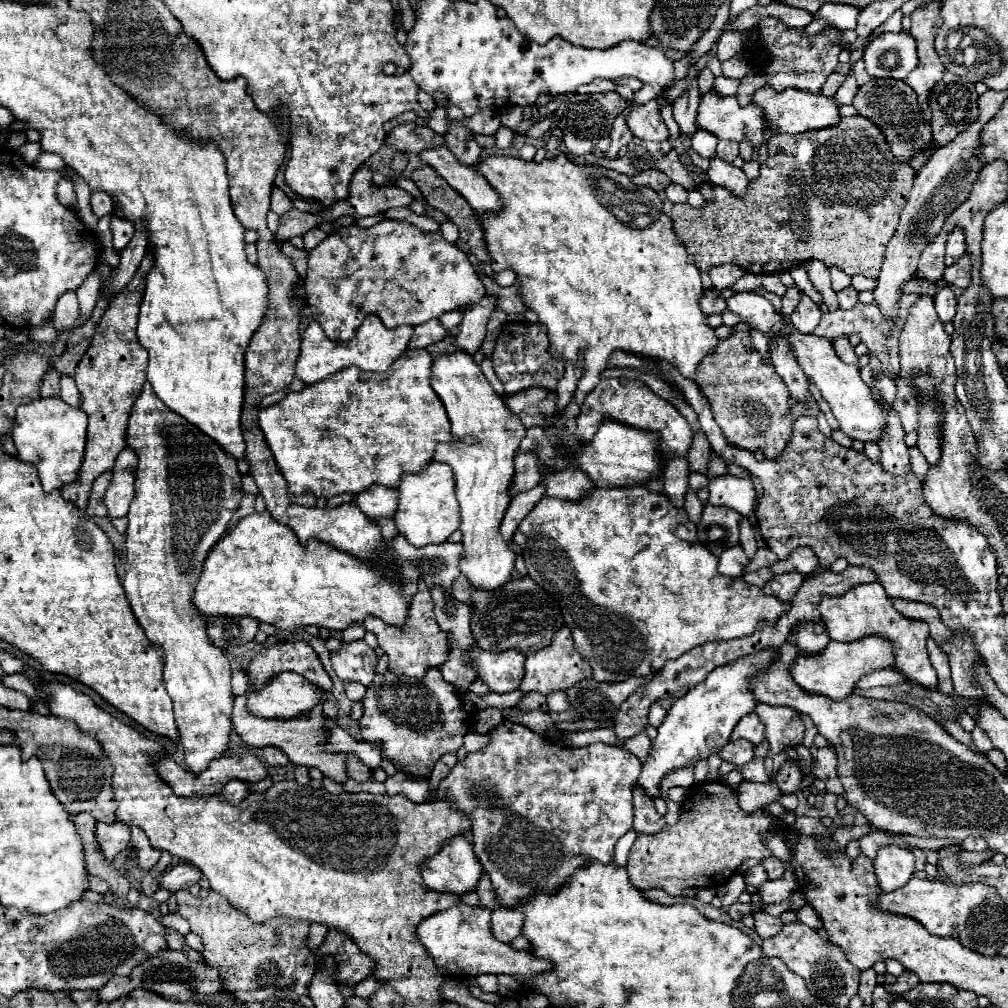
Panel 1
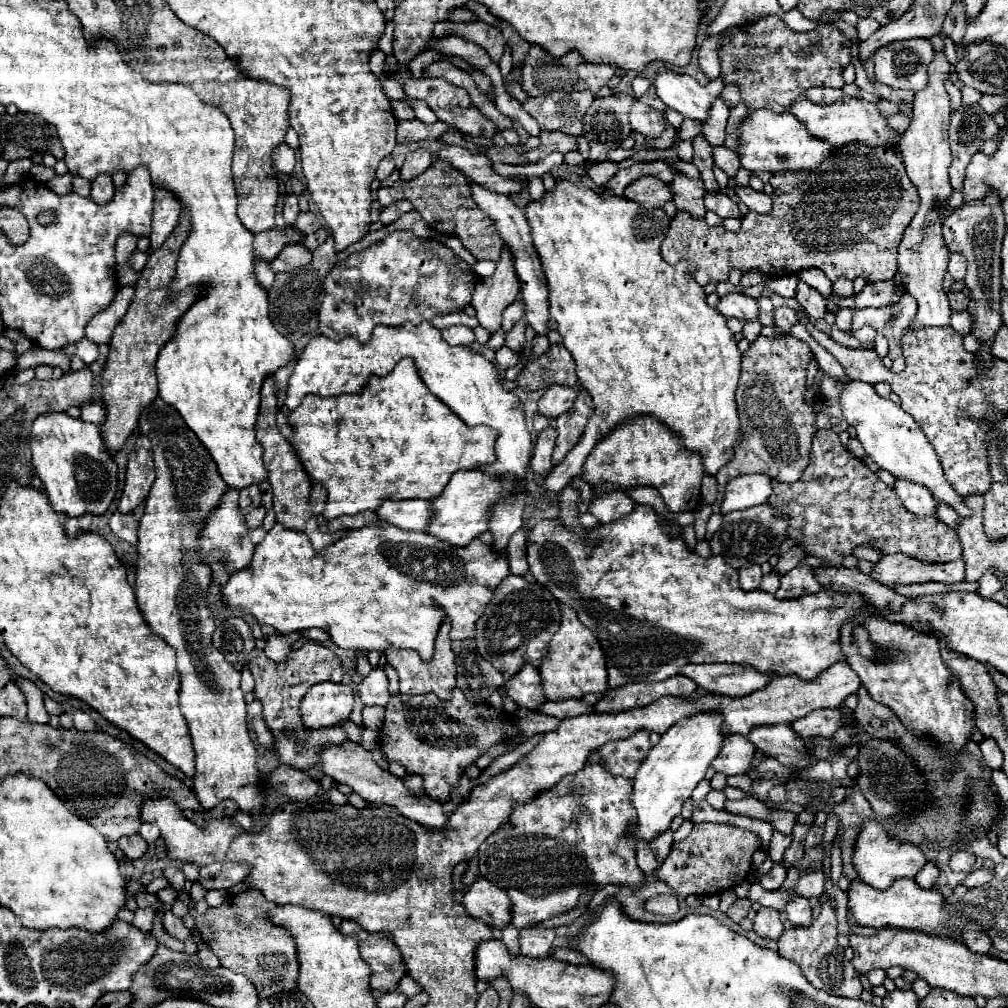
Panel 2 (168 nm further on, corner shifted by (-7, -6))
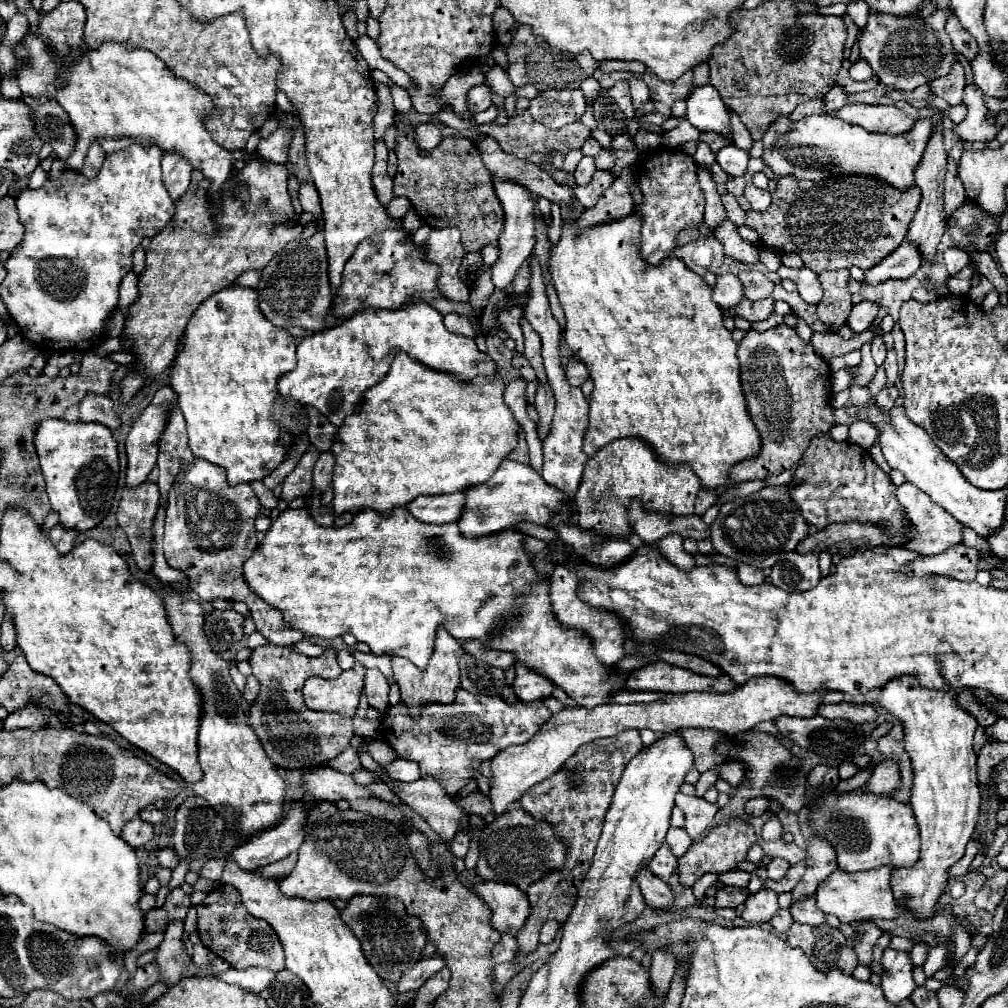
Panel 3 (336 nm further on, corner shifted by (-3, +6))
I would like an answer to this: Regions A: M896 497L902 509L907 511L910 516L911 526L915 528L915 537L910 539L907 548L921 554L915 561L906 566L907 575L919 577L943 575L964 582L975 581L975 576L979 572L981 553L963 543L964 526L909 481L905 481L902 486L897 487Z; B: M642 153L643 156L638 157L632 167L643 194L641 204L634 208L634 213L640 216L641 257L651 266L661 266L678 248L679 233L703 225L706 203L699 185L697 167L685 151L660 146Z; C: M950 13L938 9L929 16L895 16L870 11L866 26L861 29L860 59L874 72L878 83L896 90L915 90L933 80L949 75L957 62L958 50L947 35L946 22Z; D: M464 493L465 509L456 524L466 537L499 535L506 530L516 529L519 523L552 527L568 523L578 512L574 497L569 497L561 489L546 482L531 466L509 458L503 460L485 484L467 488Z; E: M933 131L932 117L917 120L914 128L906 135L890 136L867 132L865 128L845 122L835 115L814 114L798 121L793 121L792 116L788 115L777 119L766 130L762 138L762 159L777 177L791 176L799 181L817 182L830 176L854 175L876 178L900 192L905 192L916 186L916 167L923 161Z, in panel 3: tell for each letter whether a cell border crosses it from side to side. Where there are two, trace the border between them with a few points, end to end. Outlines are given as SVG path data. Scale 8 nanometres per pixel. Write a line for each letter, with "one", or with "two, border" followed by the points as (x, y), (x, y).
A: two, border (962, 543), (955, 544), (940, 553), (921, 555)
B: one
C: one
D: one
E: one

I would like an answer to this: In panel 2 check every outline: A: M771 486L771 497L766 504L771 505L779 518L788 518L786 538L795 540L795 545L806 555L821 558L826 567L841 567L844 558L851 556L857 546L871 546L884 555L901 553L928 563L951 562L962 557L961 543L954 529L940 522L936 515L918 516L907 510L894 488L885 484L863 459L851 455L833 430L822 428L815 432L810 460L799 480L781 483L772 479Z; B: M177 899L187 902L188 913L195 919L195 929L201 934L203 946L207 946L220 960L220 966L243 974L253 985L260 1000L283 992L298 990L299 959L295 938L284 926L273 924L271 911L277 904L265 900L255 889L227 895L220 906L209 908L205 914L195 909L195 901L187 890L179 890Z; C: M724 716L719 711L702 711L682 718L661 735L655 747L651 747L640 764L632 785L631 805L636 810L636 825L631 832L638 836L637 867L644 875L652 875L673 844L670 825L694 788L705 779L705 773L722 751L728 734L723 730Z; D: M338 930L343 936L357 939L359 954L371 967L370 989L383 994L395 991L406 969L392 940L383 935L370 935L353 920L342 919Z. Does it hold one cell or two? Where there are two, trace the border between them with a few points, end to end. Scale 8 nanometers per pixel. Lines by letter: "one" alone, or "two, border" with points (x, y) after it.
A: one
B: one
C: two, border (669, 830), (661, 831), (651, 839), (643, 837), (638, 839)
D: one

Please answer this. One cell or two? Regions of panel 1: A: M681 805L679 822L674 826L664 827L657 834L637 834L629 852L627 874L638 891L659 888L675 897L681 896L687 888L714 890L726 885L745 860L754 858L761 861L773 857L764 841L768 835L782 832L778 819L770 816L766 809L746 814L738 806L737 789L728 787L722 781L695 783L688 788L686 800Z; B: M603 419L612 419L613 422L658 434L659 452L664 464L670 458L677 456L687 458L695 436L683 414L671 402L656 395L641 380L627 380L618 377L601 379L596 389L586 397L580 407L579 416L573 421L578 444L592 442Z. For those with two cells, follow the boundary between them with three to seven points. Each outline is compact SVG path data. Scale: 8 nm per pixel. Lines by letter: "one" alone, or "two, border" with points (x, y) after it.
A: one
B: one

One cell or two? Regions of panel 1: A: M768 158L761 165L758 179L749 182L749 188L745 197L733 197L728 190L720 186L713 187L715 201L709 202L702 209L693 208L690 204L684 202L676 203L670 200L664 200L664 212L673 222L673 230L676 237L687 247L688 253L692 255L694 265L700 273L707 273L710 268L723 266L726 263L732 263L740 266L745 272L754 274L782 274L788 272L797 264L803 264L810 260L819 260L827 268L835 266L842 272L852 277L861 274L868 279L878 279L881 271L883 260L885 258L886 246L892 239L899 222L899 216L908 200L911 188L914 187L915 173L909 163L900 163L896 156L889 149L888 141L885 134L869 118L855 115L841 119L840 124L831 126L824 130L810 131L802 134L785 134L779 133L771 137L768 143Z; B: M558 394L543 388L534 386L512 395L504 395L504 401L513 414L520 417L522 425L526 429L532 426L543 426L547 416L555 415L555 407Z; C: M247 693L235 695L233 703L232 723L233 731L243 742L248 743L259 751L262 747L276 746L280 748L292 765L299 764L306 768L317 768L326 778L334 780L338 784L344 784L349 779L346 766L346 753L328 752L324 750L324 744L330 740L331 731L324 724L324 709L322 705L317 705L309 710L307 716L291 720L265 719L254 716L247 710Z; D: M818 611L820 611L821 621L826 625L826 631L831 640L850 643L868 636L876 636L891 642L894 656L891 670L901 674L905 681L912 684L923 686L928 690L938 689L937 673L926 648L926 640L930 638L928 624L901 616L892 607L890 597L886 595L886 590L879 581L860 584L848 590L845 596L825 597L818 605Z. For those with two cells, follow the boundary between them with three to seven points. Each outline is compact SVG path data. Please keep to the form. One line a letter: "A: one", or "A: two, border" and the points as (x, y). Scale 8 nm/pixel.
A: one
B: one
C: one
D: one

